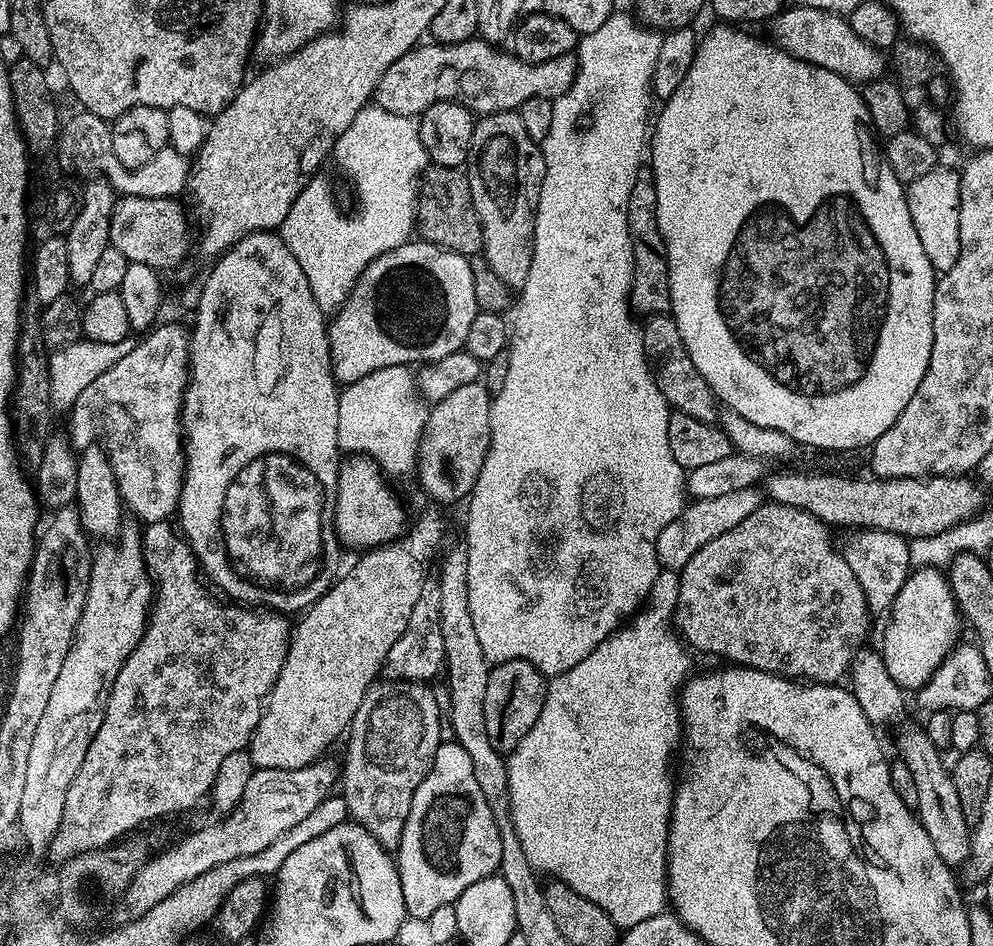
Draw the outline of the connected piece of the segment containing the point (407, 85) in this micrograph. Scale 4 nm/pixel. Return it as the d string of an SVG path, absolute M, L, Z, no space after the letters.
M483 38L463 40L457 44L443 46L435 42L428 42L423 46L417 46L411 52L402 54L402 58L395 60L382 74L376 83L374 91L374 104L390 114L419 117L421 112L434 102L443 100L456 100L462 106L466 106L474 114L487 114L489 112L511 112L519 110L526 98L546 98L555 100L557 96L564 96L576 77L578 60L575 55L550 58L550 62L538 62L527 64L517 56L507 51L500 51L495 44L489 44Z

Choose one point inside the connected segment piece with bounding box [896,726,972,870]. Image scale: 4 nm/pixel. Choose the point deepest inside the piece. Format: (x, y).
(940, 813)

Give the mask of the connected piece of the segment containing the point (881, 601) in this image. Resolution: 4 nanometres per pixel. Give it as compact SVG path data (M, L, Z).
M860 528L849 532L852 533L842 543L842 551L850 570L854 570L862 586L869 613L887 613L913 565L909 541L897 532L880 532L876 528Z

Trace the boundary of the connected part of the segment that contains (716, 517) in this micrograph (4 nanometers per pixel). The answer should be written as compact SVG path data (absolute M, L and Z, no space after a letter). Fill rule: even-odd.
M755 487L734 490L730 494L721 494L718 498L706 498L689 503L680 512L679 518L664 526L658 536L656 556L661 567L678 572L706 542L718 538L718 534L726 534L726 530L734 530L734 526L738 526L738 522L743 522L745 518L750 518L750 514L754 514L754 510L758 510L761 503L761 493Z

